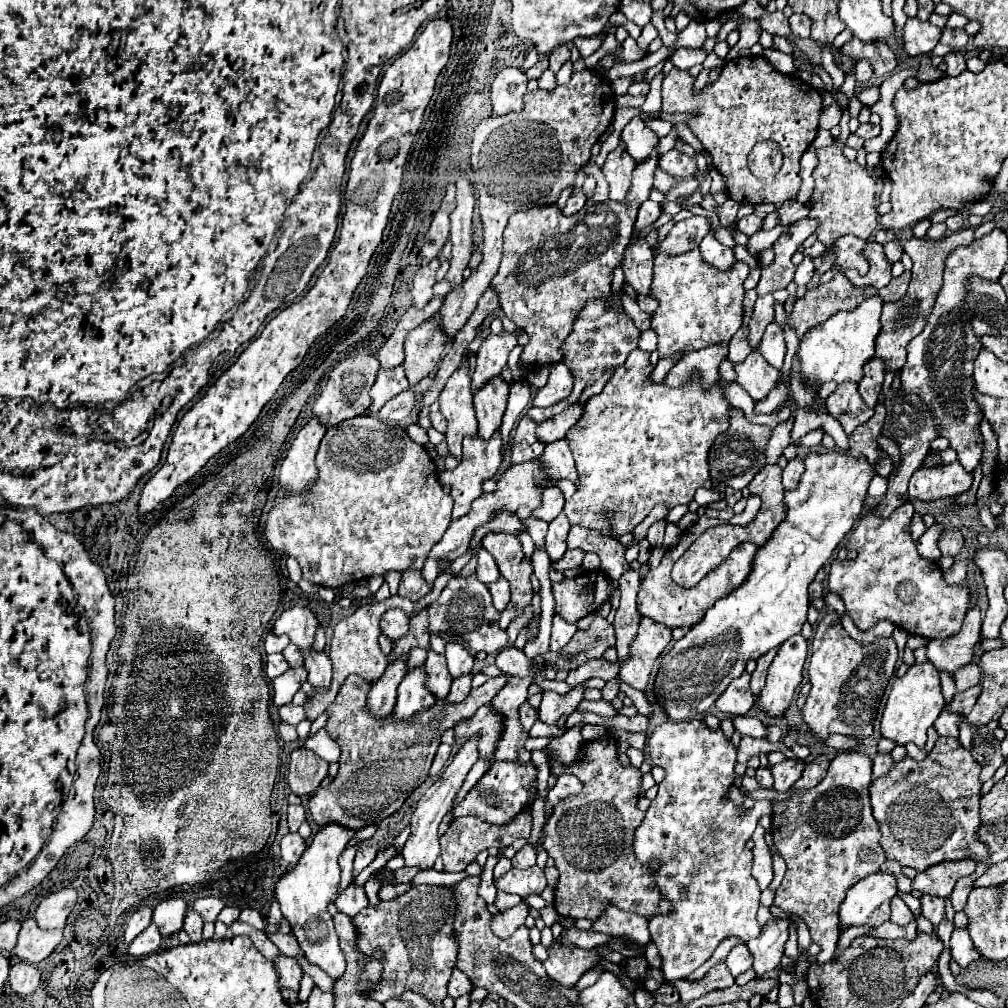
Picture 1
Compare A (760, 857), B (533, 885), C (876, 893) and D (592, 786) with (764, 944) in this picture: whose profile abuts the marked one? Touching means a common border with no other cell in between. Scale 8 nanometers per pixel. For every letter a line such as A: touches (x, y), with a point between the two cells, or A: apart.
A: apart
B: apart
C: apart
D: apart

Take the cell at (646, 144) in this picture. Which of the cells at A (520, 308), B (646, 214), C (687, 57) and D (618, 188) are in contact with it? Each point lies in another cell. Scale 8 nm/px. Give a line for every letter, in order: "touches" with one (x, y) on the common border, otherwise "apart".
A: touches (647, 158)
B: apart
C: apart
D: touches (631, 155)

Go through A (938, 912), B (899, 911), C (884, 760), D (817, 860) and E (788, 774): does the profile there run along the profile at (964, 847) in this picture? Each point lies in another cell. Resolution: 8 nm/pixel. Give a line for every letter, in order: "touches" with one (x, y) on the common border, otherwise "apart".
A: apart
B: apart
C: touches (884, 773)
D: touches (875, 820)
E: apart

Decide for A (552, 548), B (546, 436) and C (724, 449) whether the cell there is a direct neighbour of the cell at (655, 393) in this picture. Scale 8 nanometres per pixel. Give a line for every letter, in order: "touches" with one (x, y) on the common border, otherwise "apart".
A: touches (567, 517)
B: touches (577, 420)
C: touches (711, 446)

